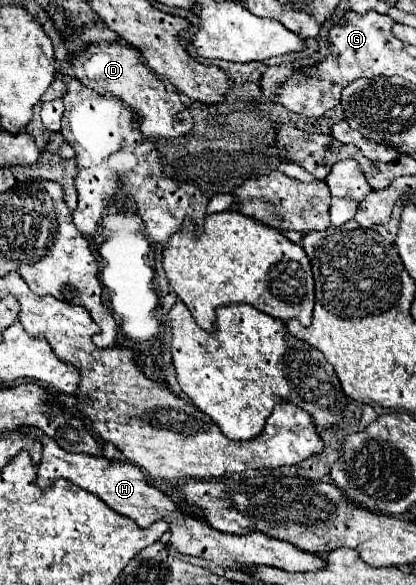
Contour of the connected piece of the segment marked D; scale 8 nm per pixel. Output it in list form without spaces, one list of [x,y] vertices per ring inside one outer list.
[[[94,43],[86,51],[74,57],[74,77],[96,93],[112,93],[130,105],[134,115],[138,115],[140,133],[148,139],[178,139],[192,131],[192,115],[182,103],[180,93],[168,89],[166,83],[146,67],[140,51],[128,43]]]

